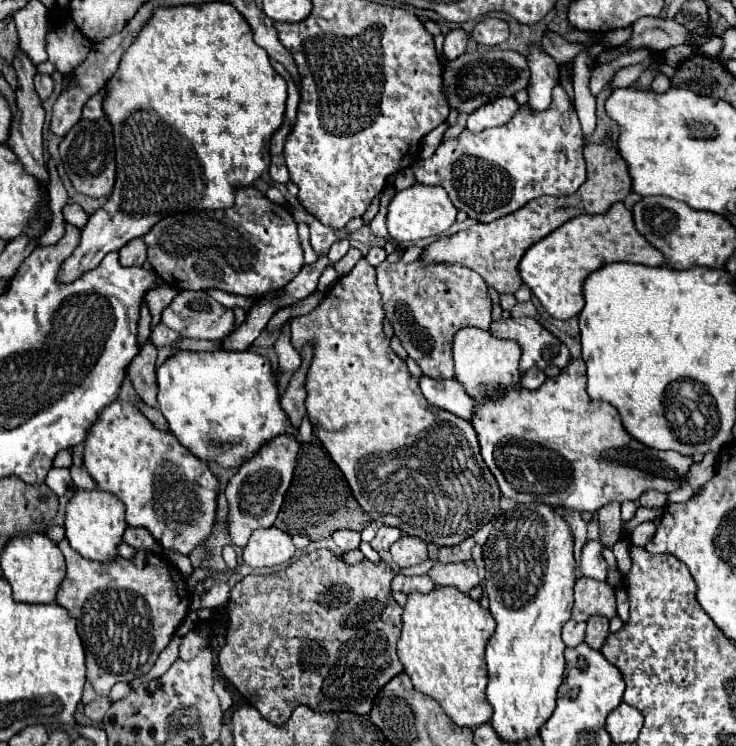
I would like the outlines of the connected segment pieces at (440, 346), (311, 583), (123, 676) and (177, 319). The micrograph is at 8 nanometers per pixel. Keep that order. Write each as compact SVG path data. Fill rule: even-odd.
M382 262L380 266L376 266L376 276L378 276L378 290L382 296L384 314L390 320L394 334L400 338L408 356L418 362L420 370L428 378L452 378L454 372L452 372L450 344L452 344L454 332L464 326L488 330L490 322L492 322L490 320L492 302L490 302L490 294L488 294L488 288L486 288L482 276L470 268L462 268L456 264L422 266L420 262L412 262L412 264Z
M314 550L314 552L298 558L294 564L290 564L282 572L272 572L268 576L246 576L246 578L242 578L230 592L228 636L226 636L226 646L222 648L222 654L218 654L218 662L222 664L220 666L222 674L236 686L236 690L248 700L248 704L258 708L258 712L272 724L284 724L290 718L290 714L294 712L294 708L300 706L300 704L316 708L318 712L346 710L346 712L368 716L368 712L372 708L372 700L378 694L378 690L384 684L388 684L396 674L400 674L404 670L402 662L398 660L398 652L396 652L398 650L396 648L398 636L400 636L400 630L402 630L402 608L392 596L392 590L390 590L392 578L394 578L394 572L390 570L390 566L386 562L372 564L370 560L364 560L360 564L346 564L340 558L340 554L330 552L330 550Z
M60 540L58 548L62 550L66 558L66 580L60 586L60 592L56 596L56 604L66 608L68 614L78 624L78 634L86 652L86 678L100 696L108 696L112 686L116 682L132 682L134 678L140 678L148 674L158 660L158 654L168 646L170 638L176 634L180 624L188 616L188 608L192 602L192 594L188 590L188 584L184 582L178 568L172 566L172 562L160 554L152 552L136 552L132 560L118 558L114 564L94 564L92 560L86 560L78 556L68 540Z
M182 290L174 296L170 306L162 310L162 324L178 332L182 338L194 338L194 340L220 340L226 336L234 326L234 312L228 308L222 308L212 296L206 292L190 292Z

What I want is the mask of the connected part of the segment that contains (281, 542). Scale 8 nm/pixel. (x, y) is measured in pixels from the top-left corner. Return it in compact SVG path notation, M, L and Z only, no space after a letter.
M266 528L266 530L256 530L246 548L244 548L244 562L250 568L270 568L278 566L294 556L294 544L292 538L278 530L278 528Z

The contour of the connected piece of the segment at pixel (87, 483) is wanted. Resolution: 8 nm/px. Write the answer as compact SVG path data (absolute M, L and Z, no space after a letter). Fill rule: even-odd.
M72 466L70 472L72 472L74 488L78 488L78 490L96 490L96 482L92 480L92 476L90 476L84 468L76 468L76 466Z

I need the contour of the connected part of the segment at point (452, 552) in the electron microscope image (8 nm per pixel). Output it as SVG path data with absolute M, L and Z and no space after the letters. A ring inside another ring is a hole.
M466 538L464 542L456 544L456 546L444 546L438 550L438 558L442 562L466 562L472 560L472 548L474 548L474 540Z

